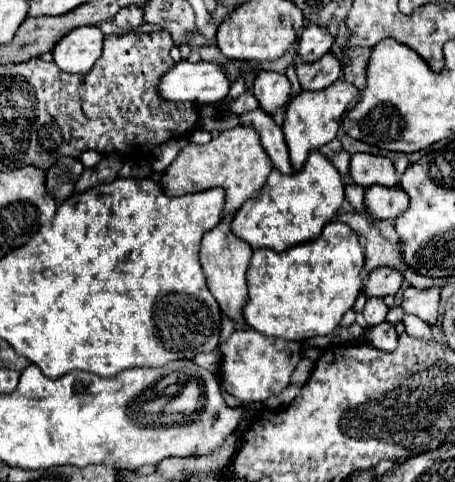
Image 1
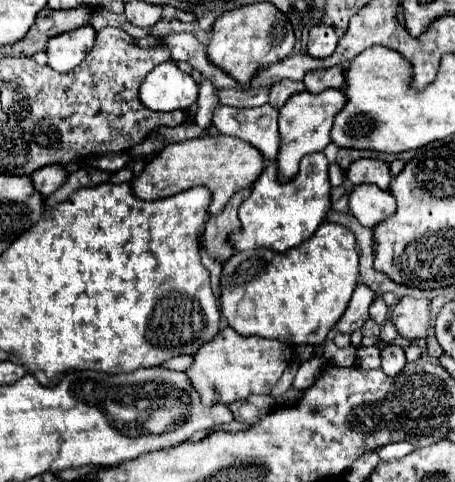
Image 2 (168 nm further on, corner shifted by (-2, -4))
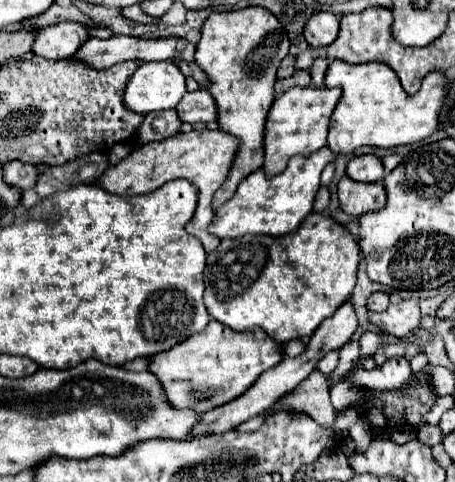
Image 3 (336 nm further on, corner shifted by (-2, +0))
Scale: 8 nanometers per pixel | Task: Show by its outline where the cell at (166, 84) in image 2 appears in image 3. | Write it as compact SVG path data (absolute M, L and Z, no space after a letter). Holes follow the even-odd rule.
M142 62L124 88L124 106L136 114L176 108L186 94L184 80L172 62Z

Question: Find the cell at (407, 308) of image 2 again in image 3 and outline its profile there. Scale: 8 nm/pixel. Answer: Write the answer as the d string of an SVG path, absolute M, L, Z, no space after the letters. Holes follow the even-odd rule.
M418 298L402 300L400 304L390 304L384 312L368 310L368 322L376 324L382 332L394 336L408 336L420 328L420 308Z

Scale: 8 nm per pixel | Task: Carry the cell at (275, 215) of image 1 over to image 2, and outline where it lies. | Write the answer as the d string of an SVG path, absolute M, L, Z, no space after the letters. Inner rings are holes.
M322 152L308 154L300 162L300 172L288 184L278 182L276 164L270 162L260 178L252 186L252 194L242 202L238 210L238 218L242 224L240 234L232 236L232 244L236 250L252 250L252 248L268 248L274 252L286 252L290 248L300 246L316 228L324 222L326 214L332 208L330 198L330 178L328 178L328 160Z

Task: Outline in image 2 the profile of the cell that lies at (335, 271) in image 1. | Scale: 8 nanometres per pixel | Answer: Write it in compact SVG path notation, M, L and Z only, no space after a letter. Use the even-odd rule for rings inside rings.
M324 222L314 232L310 240L288 250L288 252L272 252L268 248L236 252L222 268L222 296L220 296L220 312L228 320L228 324L240 332L242 336L260 336L260 338L276 338L290 340L292 344L322 344L324 357L338 366L352 366L356 362L356 348L352 345L338 348L333 341L328 341L326 334L336 326L340 316L344 316L348 302L358 284L358 252L356 238L352 232L340 224Z

